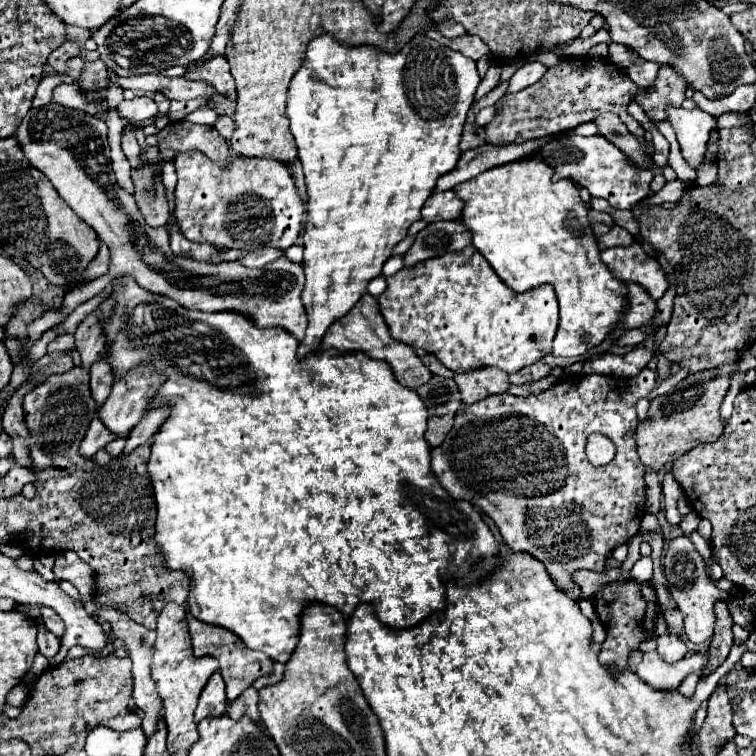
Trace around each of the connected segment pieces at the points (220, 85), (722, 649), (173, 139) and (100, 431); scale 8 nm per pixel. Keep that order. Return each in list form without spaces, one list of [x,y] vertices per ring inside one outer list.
[[[216,55],[210,61],[206,61],[202,67],[194,71],[186,71],[186,79],[192,81],[208,81],[216,87],[216,91],[228,99],[236,99],[236,87],[234,87],[234,77],[230,73],[228,61],[224,55]]]
[[[718,601],[718,607],[714,607],[714,609],[716,609],[716,629],[714,629],[712,645],[710,645],[710,651],[708,651],[708,665],[702,671],[702,677],[710,675],[716,667],[720,667],[726,661],[730,647],[734,643],[734,635],[732,635],[734,623],[732,623],[732,617],[730,617],[726,603]]]
[[[190,121],[168,123],[162,131],[156,133],[160,139],[160,159],[156,173],[162,173],[166,161],[174,161],[178,153],[200,151],[218,163],[222,169],[230,163],[230,145],[228,141],[210,125],[194,125]]]
[[[94,417],[94,421],[90,423],[90,429],[88,429],[88,433],[80,445],[80,455],[82,457],[94,457],[96,451],[106,447],[114,439],[116,439],[116,435],[112,431],[108,431],[98,417]]]

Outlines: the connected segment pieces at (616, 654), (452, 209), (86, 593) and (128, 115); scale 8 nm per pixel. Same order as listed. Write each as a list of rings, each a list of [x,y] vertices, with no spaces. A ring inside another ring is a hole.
[[[634,579],[624,581],[624,583],[608,583],[596,593],[594,607],[602,623],[606,625],[606,639],[598,654],[598,659],[606,665],[616,665],[624,669],[630,651],[638,649],[638,645],[648,635],[654,633],[654,619],[658,613],[656,593],[650,583],[638,583]]]
[[[442,191],[442,193],[434,193],[424,209],[422,209],[422,219],[426,223],[430,221],[442,221],[442,219],[460,219],[464,209],[464,201],[460,201],[460,197],[456,197],[454,191]]]
[[[66,551],[66,553],[56,555],[54,575],[56,575],[56,579],[70,581],[80,591],[84,603],[94,599],[92,597],[92,593],[94,593],[94,571],[74,551]]]
[[[136,97],[134,101],[122,101],[114,107],[122,119],[128,121],[146,121],[156,115],[156,103],[148,97]]]

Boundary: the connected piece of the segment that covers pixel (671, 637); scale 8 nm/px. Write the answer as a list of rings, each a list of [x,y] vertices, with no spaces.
[[[666,633],[662,637],[658,637],[658,653],[662,657],[666,657],[666,661],[680,661],[686,657],[688,653],[688,647],[686,647],[686,641],[680,639],[680,635],[676,633]]]

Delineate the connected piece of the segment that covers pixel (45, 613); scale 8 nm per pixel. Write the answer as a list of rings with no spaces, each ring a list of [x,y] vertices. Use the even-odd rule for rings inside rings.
[[[40,607],[40,609],[42,609],[42,621],[44,621],[46,629],[52,631],[58,639],[62,639],[62,635],[64,635],[64,621],[52,609],[46,609],[46,607]]]

